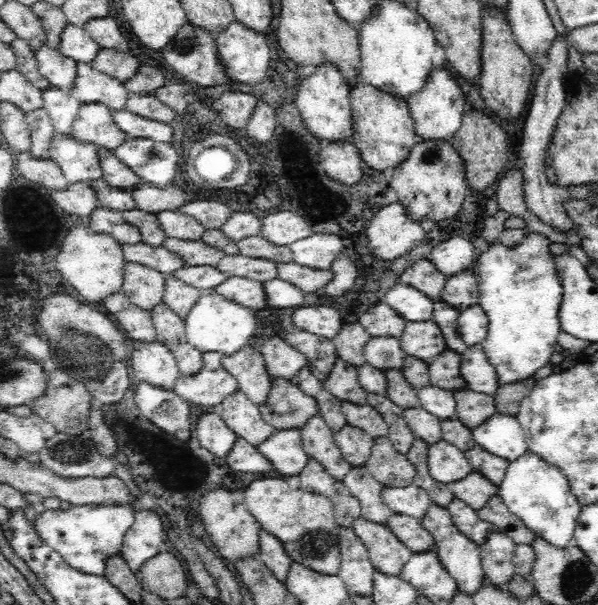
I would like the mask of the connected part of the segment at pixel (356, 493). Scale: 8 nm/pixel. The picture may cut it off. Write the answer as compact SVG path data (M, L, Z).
M354 466L343 478L348 492L361 504L361 517L376 524L387 524L392 511L382 502L381 492L385 487L378 483L365 466Z

